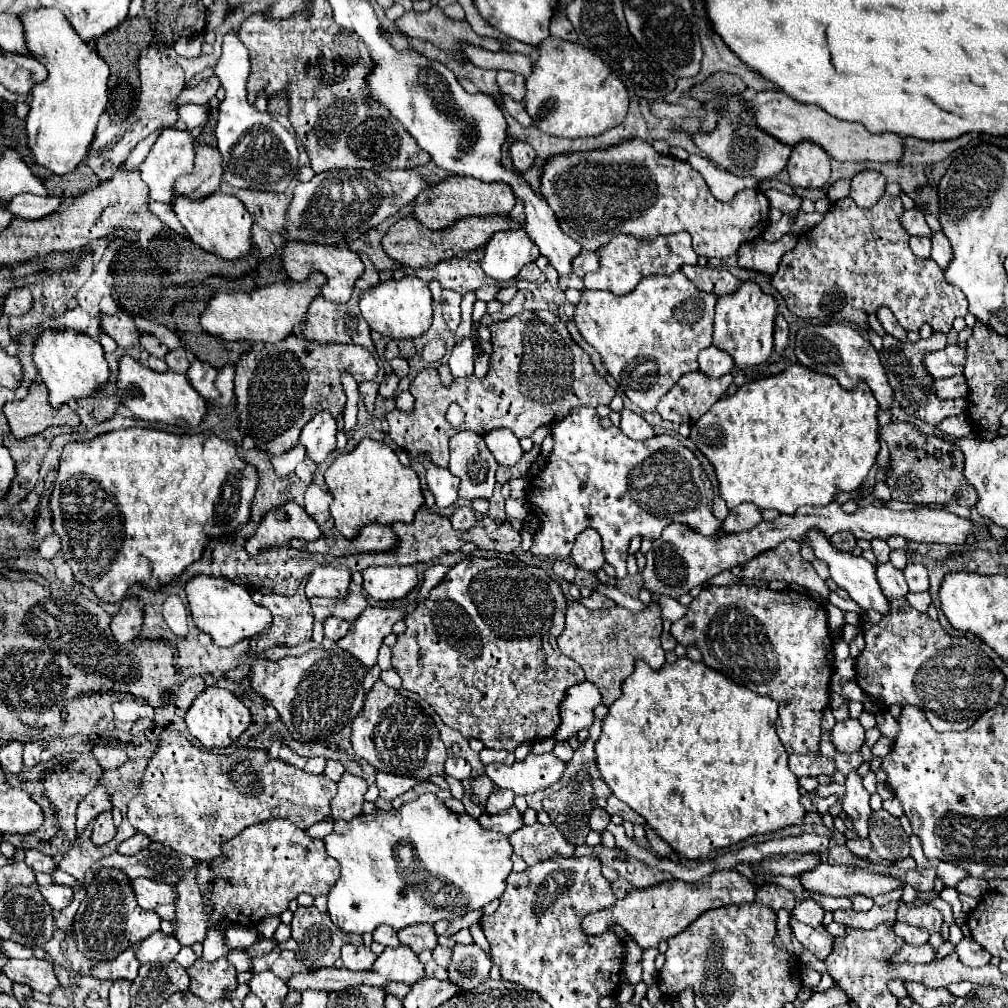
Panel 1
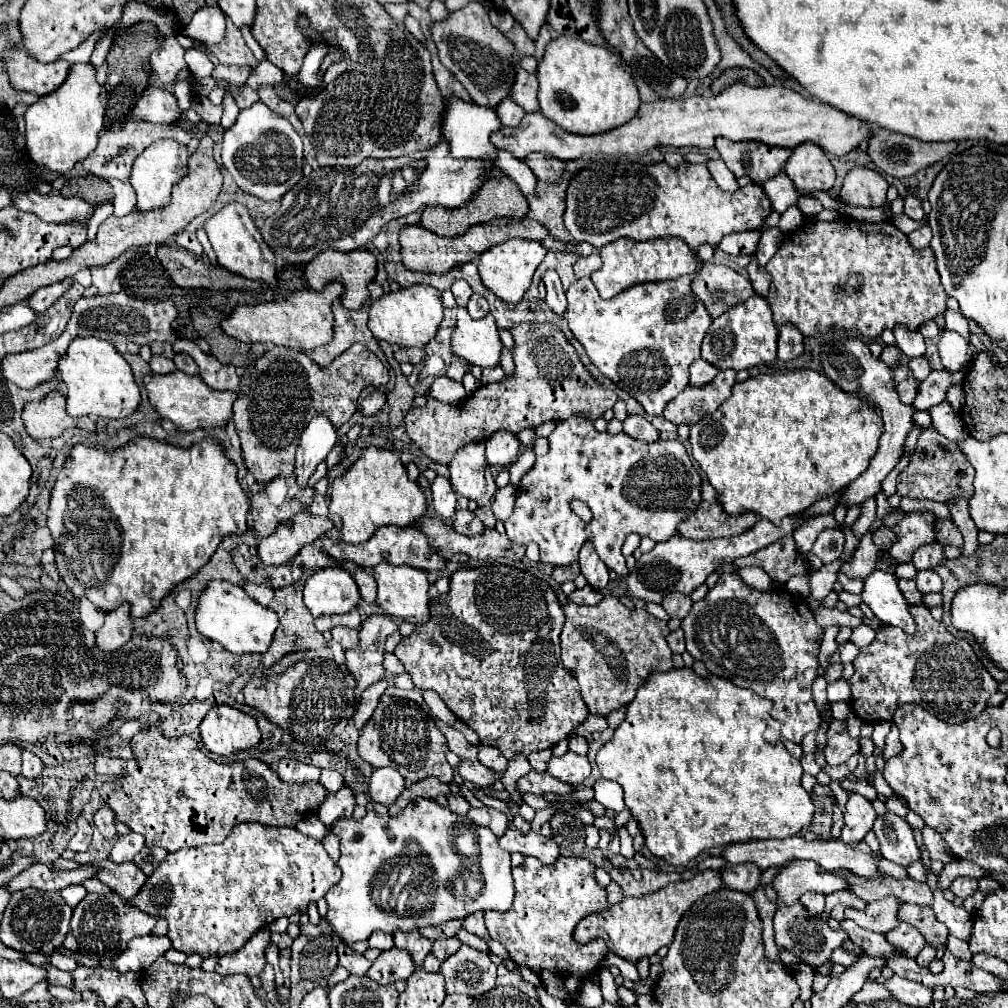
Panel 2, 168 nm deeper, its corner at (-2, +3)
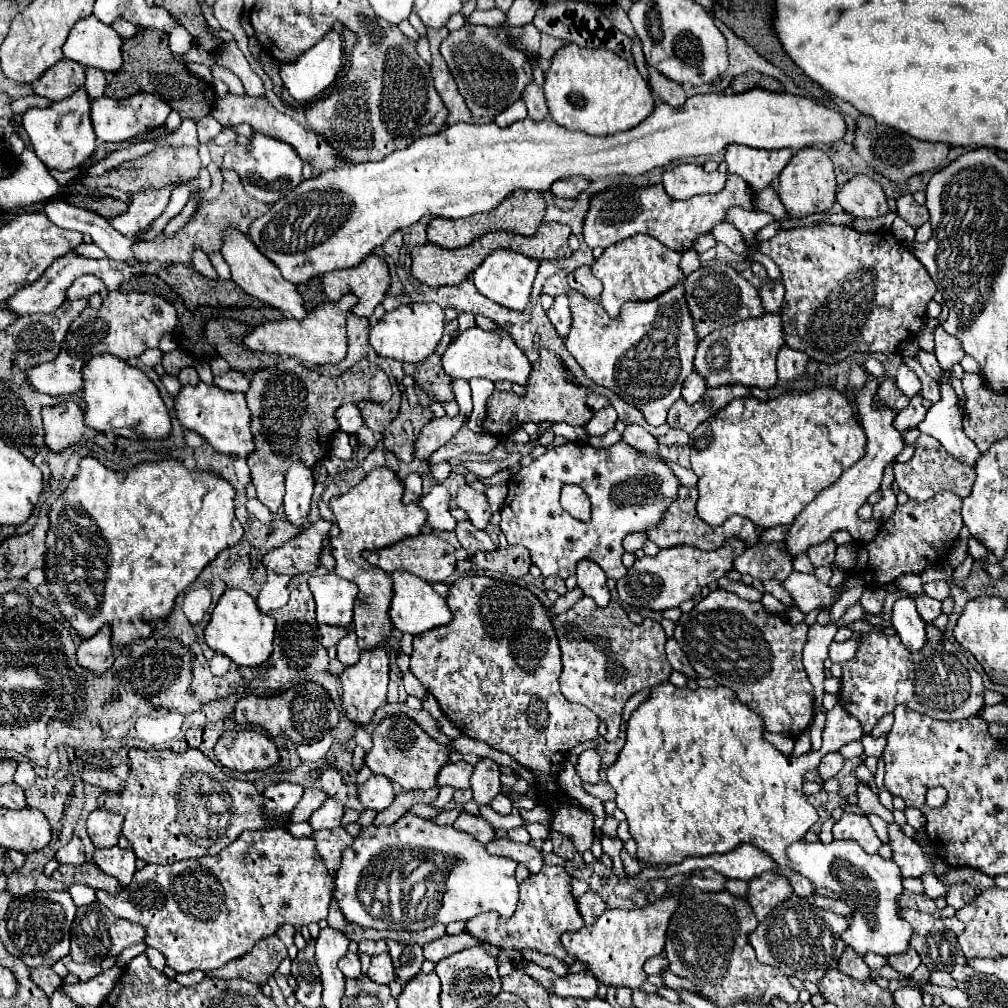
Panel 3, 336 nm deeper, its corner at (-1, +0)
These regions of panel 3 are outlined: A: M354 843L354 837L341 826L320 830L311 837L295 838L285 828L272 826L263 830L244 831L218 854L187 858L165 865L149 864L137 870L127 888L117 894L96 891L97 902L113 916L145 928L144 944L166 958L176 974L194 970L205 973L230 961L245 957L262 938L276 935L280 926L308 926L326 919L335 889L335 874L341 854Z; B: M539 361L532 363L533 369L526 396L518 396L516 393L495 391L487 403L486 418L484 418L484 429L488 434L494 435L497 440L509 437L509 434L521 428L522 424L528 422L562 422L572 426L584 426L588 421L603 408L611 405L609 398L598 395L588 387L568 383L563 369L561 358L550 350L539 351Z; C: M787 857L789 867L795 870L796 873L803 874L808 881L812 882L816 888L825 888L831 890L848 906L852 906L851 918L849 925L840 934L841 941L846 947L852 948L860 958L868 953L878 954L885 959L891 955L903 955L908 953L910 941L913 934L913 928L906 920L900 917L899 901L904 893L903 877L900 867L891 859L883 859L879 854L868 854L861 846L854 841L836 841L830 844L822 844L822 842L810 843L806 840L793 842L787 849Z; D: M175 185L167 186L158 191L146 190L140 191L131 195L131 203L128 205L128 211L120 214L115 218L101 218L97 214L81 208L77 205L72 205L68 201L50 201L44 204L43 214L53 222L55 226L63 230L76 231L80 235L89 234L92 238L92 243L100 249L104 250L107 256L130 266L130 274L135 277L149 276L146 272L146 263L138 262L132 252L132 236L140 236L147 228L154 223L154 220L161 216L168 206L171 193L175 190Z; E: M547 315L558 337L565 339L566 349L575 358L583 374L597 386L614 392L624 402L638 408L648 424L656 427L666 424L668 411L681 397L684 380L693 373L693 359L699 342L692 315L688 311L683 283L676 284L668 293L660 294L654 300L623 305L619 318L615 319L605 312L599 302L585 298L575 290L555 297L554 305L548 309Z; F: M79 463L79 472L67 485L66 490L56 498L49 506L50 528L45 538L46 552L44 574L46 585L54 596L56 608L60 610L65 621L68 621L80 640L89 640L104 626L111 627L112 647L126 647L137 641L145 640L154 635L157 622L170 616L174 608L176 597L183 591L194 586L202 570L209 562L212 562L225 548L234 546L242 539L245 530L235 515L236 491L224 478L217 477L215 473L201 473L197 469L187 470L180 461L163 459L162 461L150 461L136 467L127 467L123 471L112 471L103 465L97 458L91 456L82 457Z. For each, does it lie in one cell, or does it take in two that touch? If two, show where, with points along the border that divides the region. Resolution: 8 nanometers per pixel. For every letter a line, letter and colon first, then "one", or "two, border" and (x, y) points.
A: two, border (312, 836), (315, 850), (320, 860), (326, 870), (334, 877)
B: one
C: one
D: two, border (108, 219), (107, 221), (113, 229), (130, 237)
E: two, border (567, 295), (572, 314), (572, 323), (565, 339)
F: one

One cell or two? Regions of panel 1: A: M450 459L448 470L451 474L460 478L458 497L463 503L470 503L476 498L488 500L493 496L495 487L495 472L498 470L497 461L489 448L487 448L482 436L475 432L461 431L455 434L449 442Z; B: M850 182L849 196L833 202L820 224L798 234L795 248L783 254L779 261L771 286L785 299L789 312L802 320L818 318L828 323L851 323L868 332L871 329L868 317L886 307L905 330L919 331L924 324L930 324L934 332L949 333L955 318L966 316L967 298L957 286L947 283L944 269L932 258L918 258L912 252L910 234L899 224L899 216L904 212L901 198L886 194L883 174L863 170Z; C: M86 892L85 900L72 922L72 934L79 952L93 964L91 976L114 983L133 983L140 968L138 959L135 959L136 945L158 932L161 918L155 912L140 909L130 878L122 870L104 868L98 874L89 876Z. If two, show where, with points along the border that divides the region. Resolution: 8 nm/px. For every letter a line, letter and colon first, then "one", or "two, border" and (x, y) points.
A: one
B: two, border (885, 192), (873, 205), (866, 208), (861, 207), (850, 197), (847, 197)
C: two, border (135, 945), (130, 945), (115, 958), (93, 964)

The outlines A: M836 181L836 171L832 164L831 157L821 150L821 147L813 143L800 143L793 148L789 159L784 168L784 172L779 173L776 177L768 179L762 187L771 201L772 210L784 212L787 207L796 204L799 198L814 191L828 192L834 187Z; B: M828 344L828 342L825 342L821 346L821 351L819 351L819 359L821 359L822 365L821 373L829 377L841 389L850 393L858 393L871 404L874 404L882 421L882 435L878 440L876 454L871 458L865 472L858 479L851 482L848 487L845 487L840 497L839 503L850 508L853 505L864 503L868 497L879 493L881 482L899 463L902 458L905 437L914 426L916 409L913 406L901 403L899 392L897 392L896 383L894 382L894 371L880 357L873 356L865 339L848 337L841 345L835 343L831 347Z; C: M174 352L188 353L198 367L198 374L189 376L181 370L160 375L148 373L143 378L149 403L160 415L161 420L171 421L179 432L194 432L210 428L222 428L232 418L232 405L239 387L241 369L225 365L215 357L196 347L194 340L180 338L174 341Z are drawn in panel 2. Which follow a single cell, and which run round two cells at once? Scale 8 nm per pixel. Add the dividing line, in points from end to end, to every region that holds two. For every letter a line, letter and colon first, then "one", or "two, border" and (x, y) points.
A: two, border (783, 172), (792, 183), (804, 195)
B: one
C: two, border (198, 374), (212, 389), (235, 391)

